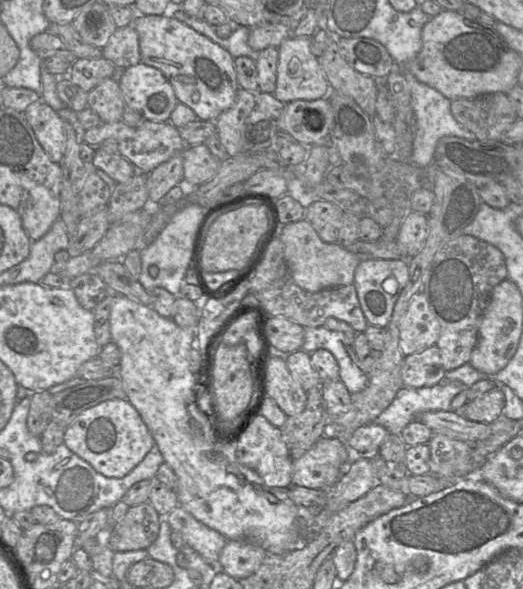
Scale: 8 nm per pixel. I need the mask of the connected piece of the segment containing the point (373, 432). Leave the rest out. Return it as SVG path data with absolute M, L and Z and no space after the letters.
M369 423L360 426L350 435L347 447L353 458L371 458L388 435L389 432L384 427Z

